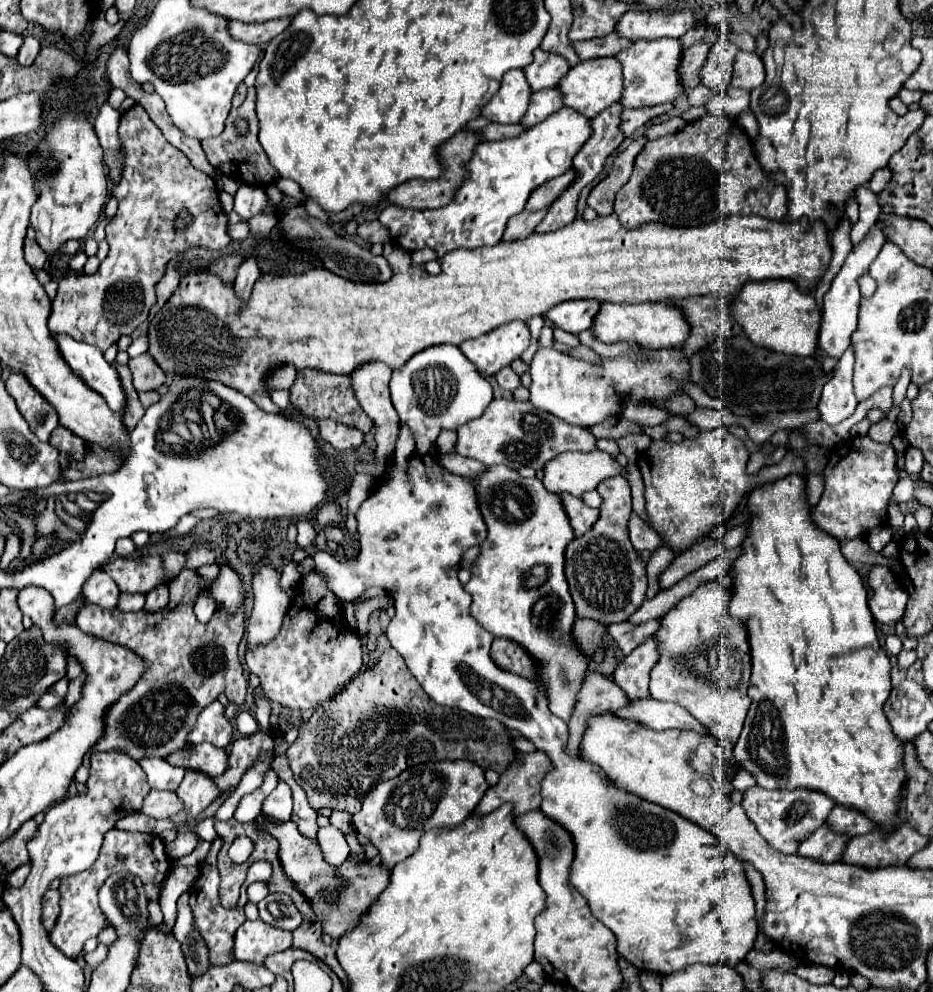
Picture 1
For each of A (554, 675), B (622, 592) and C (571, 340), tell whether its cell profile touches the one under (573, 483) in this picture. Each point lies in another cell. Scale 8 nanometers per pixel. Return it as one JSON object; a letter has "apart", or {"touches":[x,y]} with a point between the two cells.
{"A":{"touches":[546,489]},"B":{"touches":[607,478]},"C":"apart"}

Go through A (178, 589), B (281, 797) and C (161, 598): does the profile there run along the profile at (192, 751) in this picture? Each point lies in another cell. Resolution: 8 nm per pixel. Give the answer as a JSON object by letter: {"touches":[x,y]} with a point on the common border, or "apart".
{"A":{"touches":[174,750]},"B":"apart","C":"apart"}

